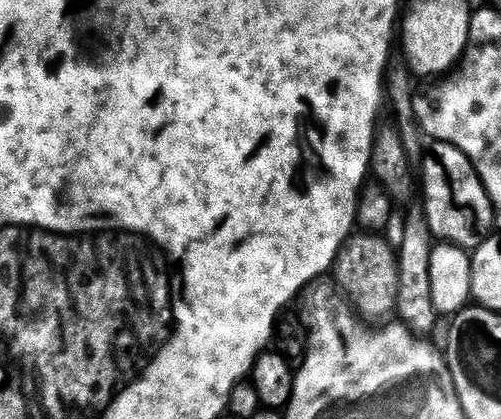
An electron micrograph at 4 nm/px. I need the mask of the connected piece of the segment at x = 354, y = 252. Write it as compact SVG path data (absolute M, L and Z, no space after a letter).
M365 230L351 234L346 245L340 250L332 269L338 275L338 284L350 295L349 303L355 309L363 308L366 312L386 312L395 307L400 290L400 270L395 245L385 240L385 235Z

